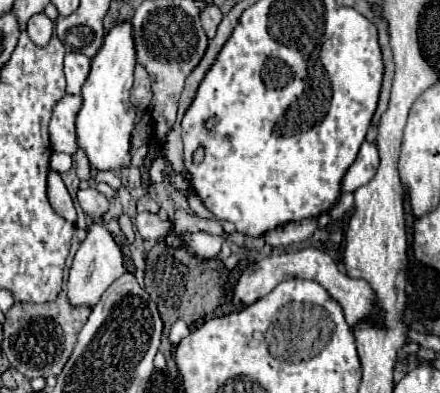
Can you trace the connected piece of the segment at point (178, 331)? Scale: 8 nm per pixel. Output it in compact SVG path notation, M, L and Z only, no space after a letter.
M176 321L176 323L172 325L170 333L168 333L168 341L176 347L188 333L190 333L190 327L188 327L184 321Z

